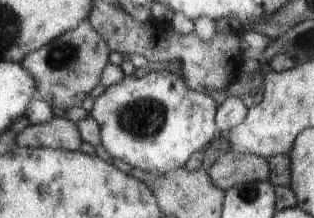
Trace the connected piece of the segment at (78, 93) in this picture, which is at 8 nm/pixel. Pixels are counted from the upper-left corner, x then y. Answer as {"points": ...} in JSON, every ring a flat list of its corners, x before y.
{"points":[[88,18,70,33,62,34,57,41,31,53,23,64,41,83,41,97,50,102,53,108,59,107,67,112,71,108,82,107,92,90,96,90,103,82,108,56,110,47,101,32,93,26,91,18]]}

